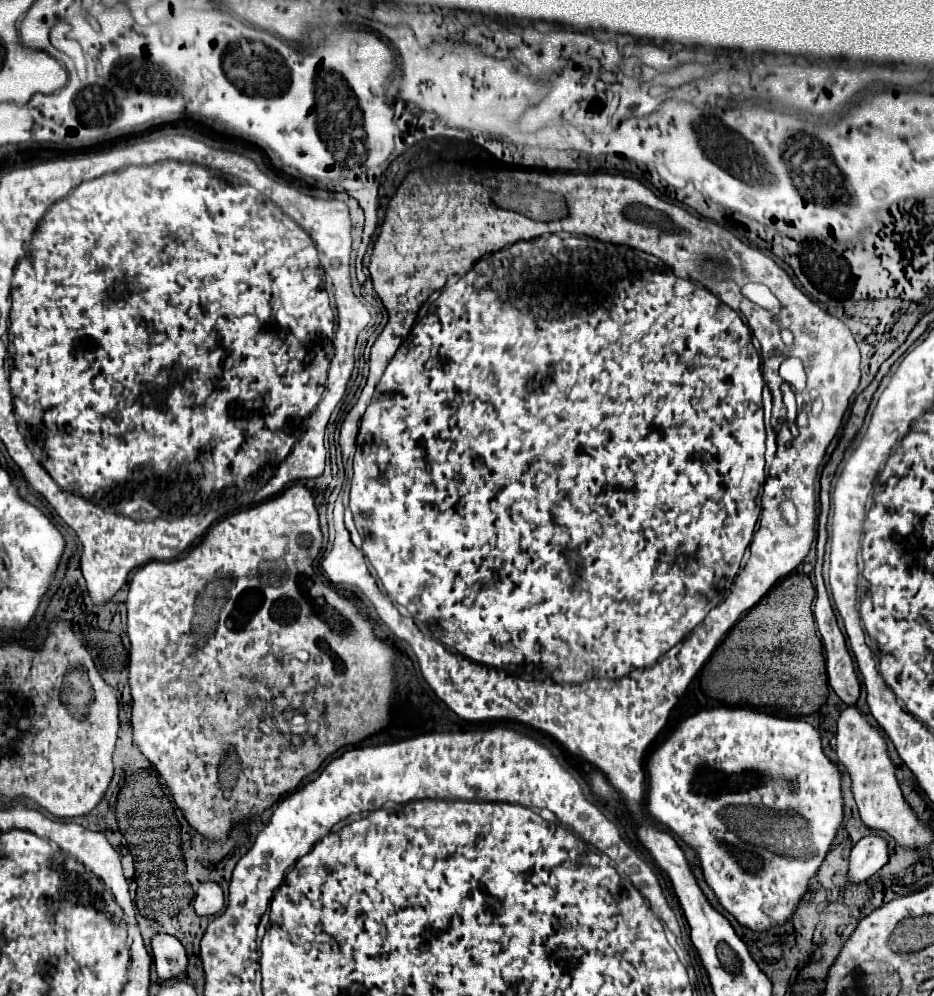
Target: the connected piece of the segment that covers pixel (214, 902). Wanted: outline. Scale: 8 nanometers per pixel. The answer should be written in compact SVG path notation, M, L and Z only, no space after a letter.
M205 882L199 886L197 890L197 896L193 900L193 906L195 906L195 912L199 916L213 916L213 914L219 914L221 908L225 904L225 898L223 898L223 890L219 888L219 884L215 882Z

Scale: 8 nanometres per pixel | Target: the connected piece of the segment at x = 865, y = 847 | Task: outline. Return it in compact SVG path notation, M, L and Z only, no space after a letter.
M865 836L861 838L849 856L849 880L851 882L865 882L869 880L881 866L887 864L887 842L879 836Z

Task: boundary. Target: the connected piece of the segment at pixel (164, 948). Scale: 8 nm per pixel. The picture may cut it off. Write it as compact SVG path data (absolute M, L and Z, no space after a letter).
M157 934L151 940L151 946L157 976L161 980L173 980L187 972L187 952L177 938L169 934Z

